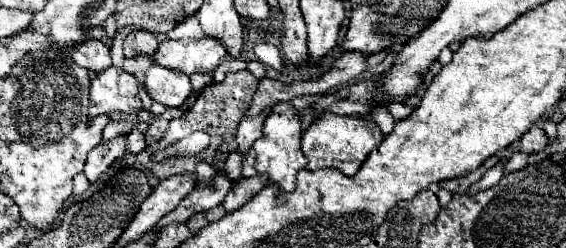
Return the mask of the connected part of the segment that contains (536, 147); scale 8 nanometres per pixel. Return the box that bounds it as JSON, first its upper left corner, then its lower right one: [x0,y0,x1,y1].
[520,126,548,154]

